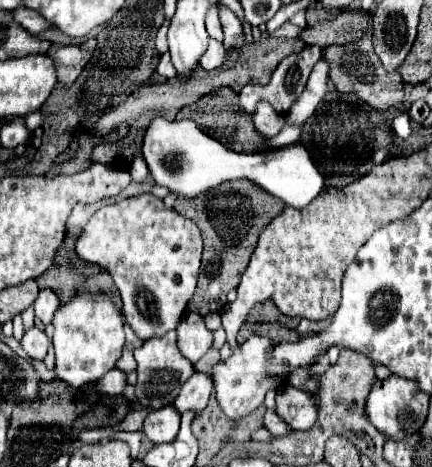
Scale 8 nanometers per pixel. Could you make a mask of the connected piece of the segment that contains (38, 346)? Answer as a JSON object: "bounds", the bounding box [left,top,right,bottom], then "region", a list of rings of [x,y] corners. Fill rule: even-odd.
{"bounds":[22,327,50,361],"region":[[[32,327],[30,331],[24,333],[24,337],[22,337],[22,347],[26,349],[26,353],[28,353],[32,359],[42,361],[42,359],[46,357],[46,353],[48,353],[50,339],[48,339],[48,335],[46,335],[42,329]]]}

